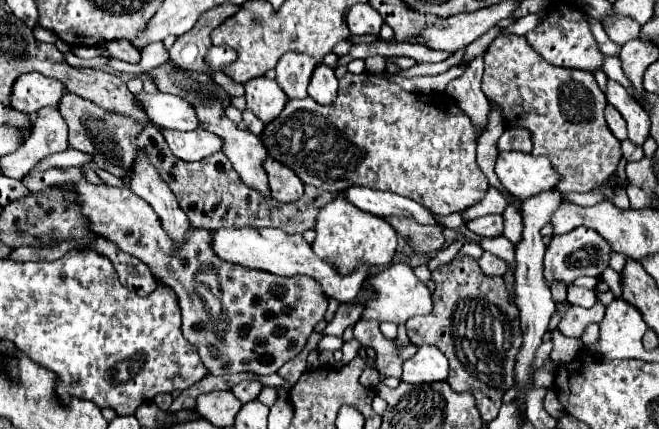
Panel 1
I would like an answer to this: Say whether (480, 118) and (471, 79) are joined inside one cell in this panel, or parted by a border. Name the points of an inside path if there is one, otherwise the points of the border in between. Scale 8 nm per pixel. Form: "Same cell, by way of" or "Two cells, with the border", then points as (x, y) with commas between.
Same cell, by way of (480, 103)

